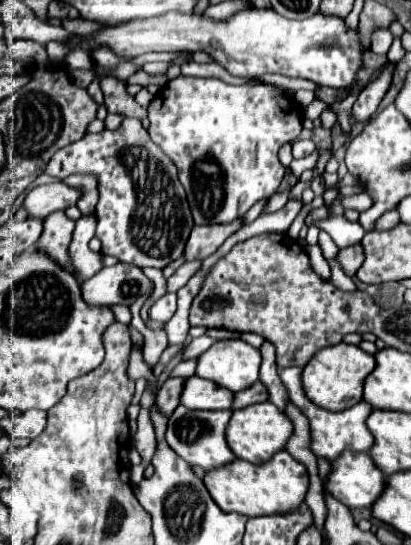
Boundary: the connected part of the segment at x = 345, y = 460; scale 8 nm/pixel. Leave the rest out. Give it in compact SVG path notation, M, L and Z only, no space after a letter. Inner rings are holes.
M346 450L342 458L332 462L332 472L326 482L326 490L340 500L342 504L350 508L370 508L386 490L386 476L380 472L378 466L374 466L374 460L368 452L352 452Z

